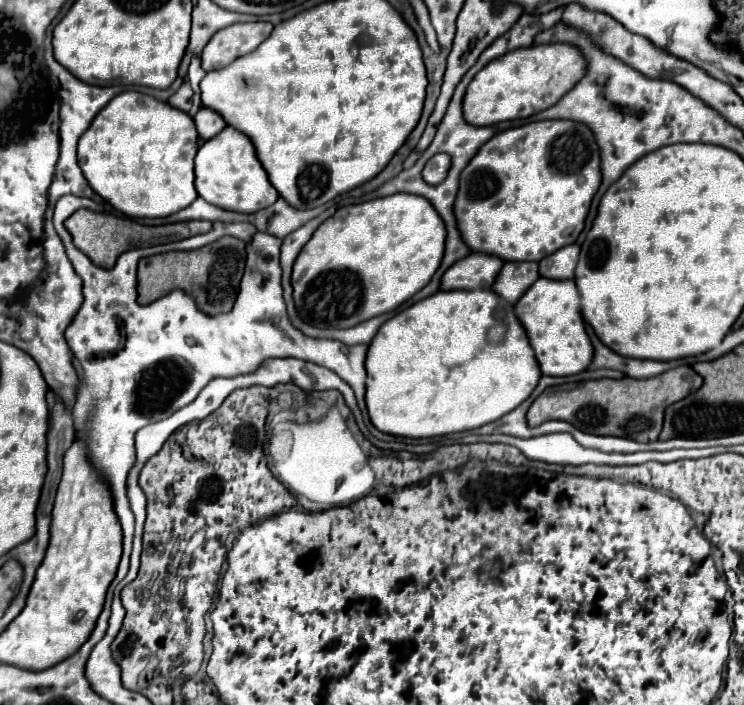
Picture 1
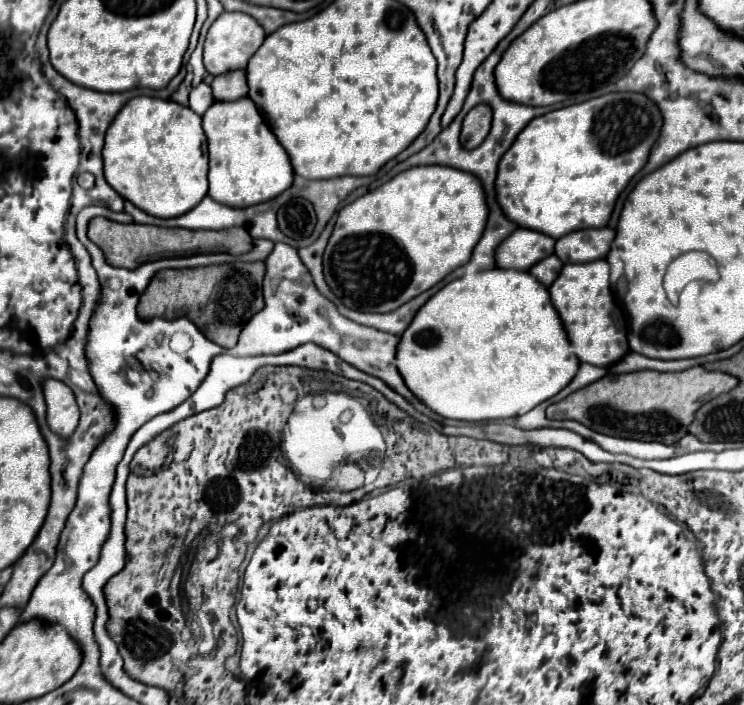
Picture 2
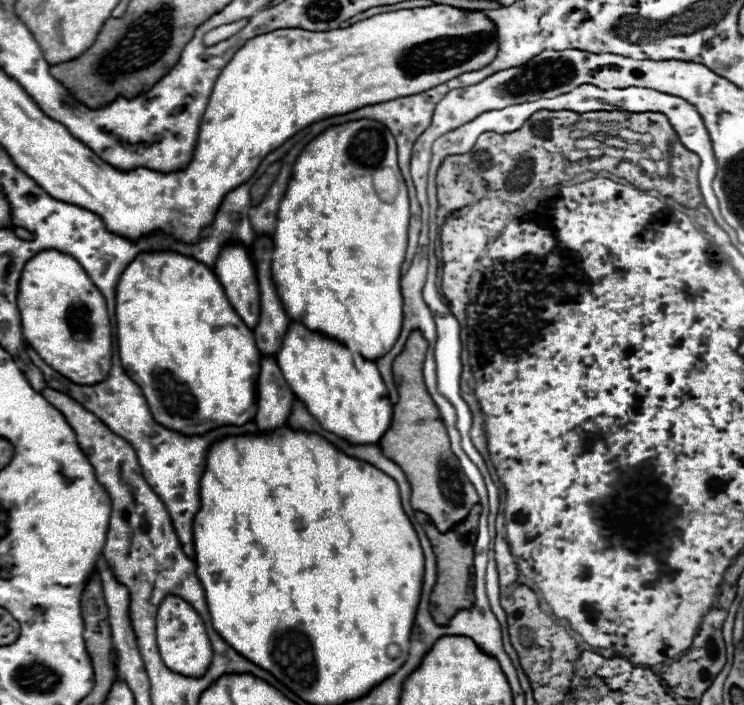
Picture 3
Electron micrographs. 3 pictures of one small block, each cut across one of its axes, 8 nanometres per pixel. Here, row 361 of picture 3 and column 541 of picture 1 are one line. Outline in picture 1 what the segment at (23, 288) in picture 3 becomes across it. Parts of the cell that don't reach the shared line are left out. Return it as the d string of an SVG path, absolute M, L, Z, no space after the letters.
M540 44L518 48L488 62L470 82L464 96L464 118L474 126L530 118L564 98L588 70L584 52L572 44Z

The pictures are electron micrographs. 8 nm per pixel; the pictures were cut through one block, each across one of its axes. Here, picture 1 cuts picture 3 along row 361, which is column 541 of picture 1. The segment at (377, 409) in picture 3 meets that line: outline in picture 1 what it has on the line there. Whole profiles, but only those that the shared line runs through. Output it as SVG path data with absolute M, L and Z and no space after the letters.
M540 278L516 302L516 316L524 324L530 344L536 352L542 374L546 376L572 376L584 372L592 358L594 348L582 318L582 300L574 280Z

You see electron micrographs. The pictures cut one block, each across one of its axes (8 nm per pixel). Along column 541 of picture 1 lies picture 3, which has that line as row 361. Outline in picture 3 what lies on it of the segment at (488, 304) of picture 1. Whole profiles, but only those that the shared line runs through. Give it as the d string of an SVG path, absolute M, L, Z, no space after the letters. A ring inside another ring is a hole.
M362 118L332 126L316 136L294 162L272 234L272 282L288 318L296 318L296 322L304 322L308 330L316 330L324 334L324 338L336 338L336 342L344 342L348 350L356 350L364 354L364 358L378 362L394 348L402 332L404 298L400 270L408 246L408 224L410 202L398 168L396 140L384 124ZM382 166L392 168L398 178L400 192L392 204L382 202L375 190L374 170Z

